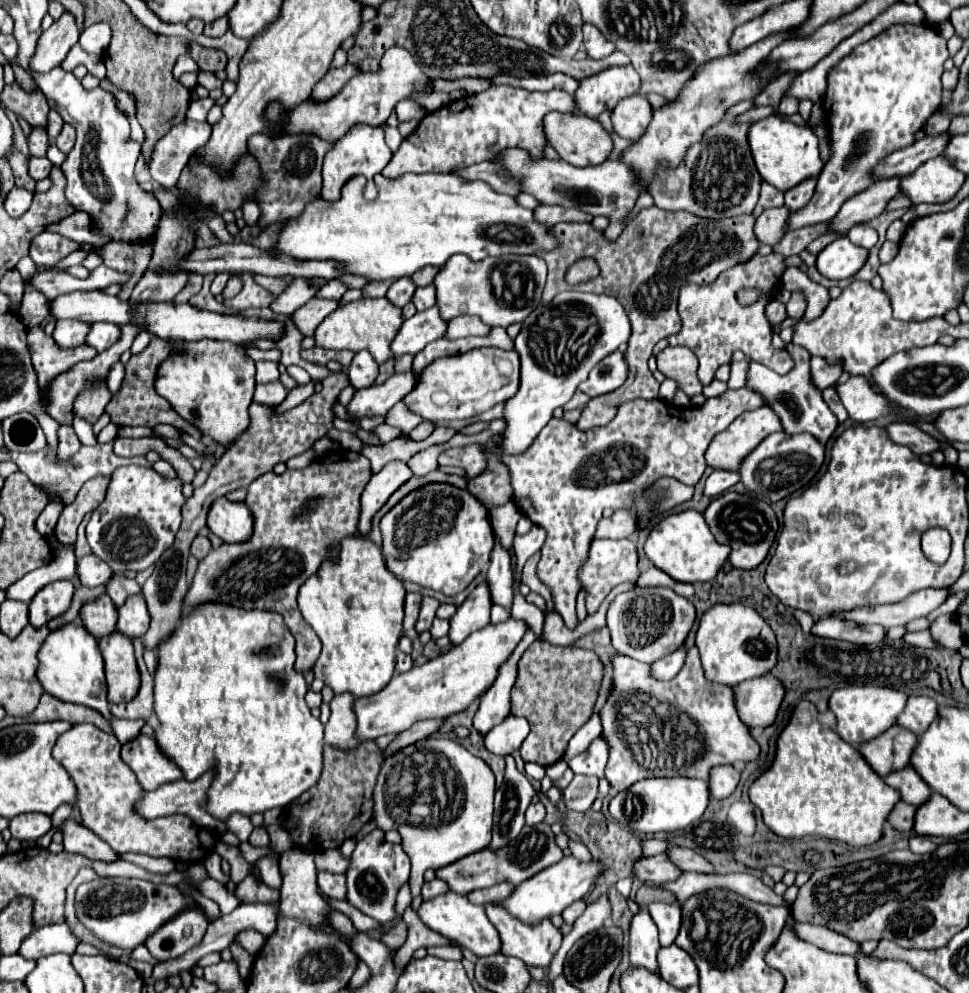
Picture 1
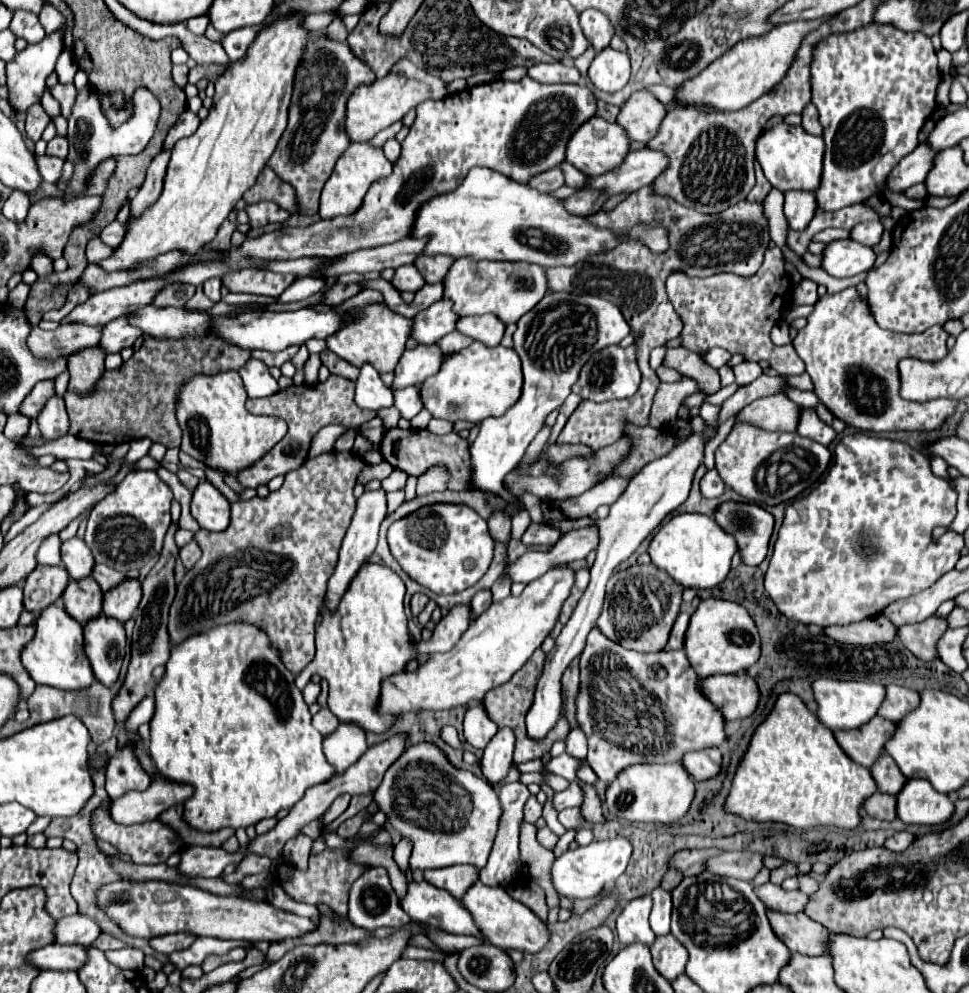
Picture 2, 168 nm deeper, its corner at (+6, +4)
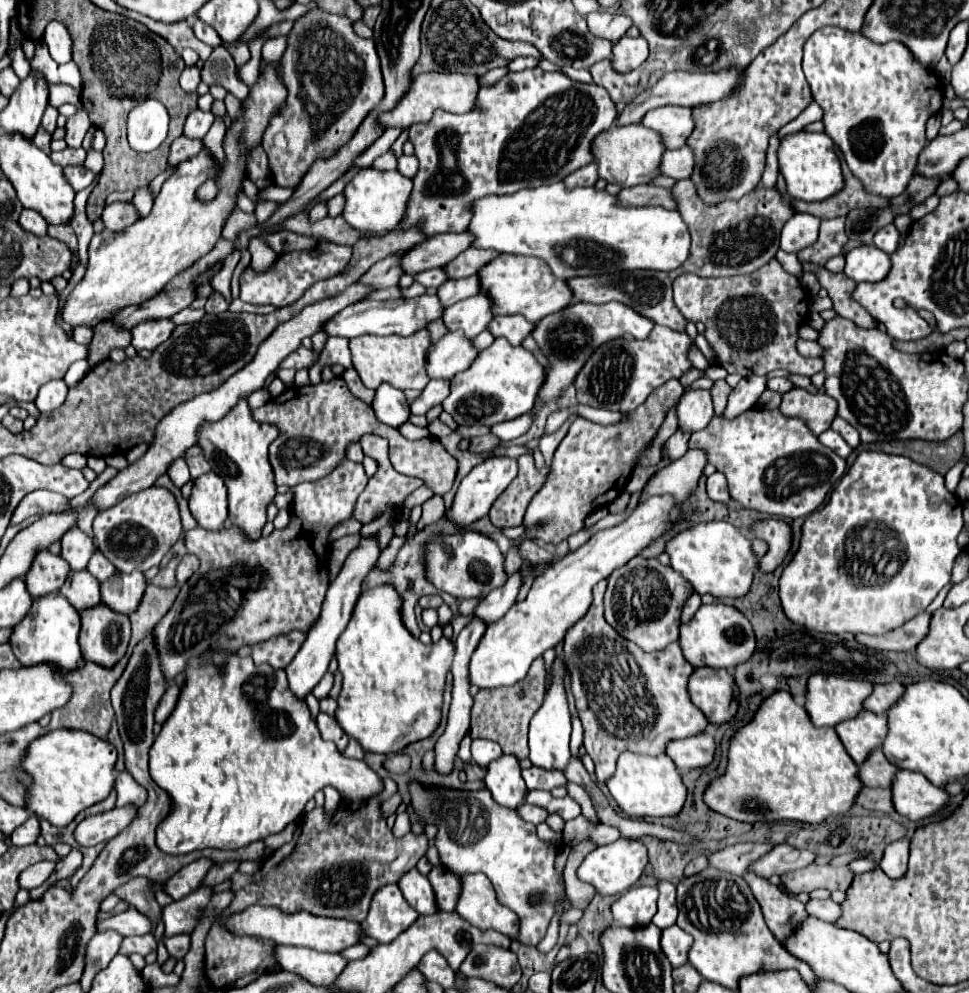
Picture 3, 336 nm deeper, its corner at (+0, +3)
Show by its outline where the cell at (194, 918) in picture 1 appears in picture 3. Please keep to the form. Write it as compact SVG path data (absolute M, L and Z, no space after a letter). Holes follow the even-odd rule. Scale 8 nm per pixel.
M185 933L183 935L173 935L173 937L165 939L163 943L165 943L165 947L167 947L167 951L169 951L171 957L183 959L185 953L189 951L189 947L191 947L191 937L185 935Z

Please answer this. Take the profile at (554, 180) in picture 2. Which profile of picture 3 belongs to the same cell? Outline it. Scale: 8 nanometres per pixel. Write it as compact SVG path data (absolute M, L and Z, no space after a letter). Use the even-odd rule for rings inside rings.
M589 163L589 165L573 171L571 175L567 175L567 177L563 179L563 183L565 183L567 189L569 189L569 187L571 187L571 189L575 189L575 187L593 187L597 179L599 179L599 175L597 175L597 165L595 165L595 163Z

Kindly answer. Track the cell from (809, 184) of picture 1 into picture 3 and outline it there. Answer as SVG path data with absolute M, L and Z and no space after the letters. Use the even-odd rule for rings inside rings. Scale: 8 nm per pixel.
M795 213L781 231L781 249L799 253L809 243L817 241L821 219L809 213Z

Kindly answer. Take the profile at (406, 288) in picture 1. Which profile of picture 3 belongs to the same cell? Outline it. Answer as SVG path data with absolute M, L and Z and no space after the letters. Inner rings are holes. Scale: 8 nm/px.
M431 269L431 271L421 271L421 275L415 275L415 281L421 283L423 287L439 287L441 283L447 281L447 275L441 269Z

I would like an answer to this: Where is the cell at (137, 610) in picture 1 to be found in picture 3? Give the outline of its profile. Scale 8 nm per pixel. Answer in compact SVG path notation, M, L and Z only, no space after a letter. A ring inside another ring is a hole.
M133 571L131 575L117 573L109 583L101 583L101 599L115 613L131 615L143 599L147 581L141 571Z

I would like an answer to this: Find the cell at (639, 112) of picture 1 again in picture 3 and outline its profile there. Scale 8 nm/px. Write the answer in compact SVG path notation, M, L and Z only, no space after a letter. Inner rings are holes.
M665 105L647 111L641 125L659 133L665 149L679 149L685 145L689 131L693 131L693 117L689 107Z

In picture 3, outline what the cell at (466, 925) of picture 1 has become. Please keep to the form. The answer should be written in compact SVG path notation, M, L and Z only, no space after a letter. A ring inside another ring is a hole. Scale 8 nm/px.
M417 869L407 871L401 879L399 879L399 889L403 891L403 897L407 899L407 903L419 913L419 915L435 915L437 909L437 901L433 895L433 887L429 883L429 879L425 875L421 875Z

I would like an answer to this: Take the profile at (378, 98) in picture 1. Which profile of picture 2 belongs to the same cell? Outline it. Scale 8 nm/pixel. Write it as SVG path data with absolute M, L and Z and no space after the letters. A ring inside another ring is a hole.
M401 60L395 68L381 80L371 86L359 86L347 102L347 134L353 142L367 142L379 130L391 126L393 122L401 120L411 108L425 100L443 100L447 98L447 82L427 74L427 70L417 68L409 60Z

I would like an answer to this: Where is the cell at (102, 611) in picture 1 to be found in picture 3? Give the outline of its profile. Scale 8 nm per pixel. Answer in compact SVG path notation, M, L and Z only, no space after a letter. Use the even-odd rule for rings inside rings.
M71 571L69 583L61 587L61 595L77 609L85 611L101 603L101 585L89 571Z

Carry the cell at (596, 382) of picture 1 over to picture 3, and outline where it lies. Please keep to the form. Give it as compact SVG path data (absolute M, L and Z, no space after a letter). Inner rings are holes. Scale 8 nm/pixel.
M655 325L647 339L643 341L627 341L613 339L601 345L595 355L589 357L585 367L579 371L575 379L577 401L591 407L603 407L611 411L633 411L637 405L645 403L647 395L665 383L671 377L681 377L689 367L687 349L689 349L687 333L673 331L669 327Z

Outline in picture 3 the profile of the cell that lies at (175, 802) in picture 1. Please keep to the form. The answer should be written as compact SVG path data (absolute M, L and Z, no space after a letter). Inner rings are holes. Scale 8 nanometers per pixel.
M127 805L127 807L115 807L101 815L85 817L75 829L75 839L81 847L91 847L101 841L109 841L133 823L137 811L139 811L137 807Z

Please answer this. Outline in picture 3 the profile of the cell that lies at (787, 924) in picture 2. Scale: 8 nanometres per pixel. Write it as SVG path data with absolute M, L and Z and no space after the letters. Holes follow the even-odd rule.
M747 873L745 881L749 883L755 899L759 901L771 933L781 943L785 943L795 933L795 929L807 919L805 905L781 893L779 887L771 885L767 879L757 879L757 875Z

